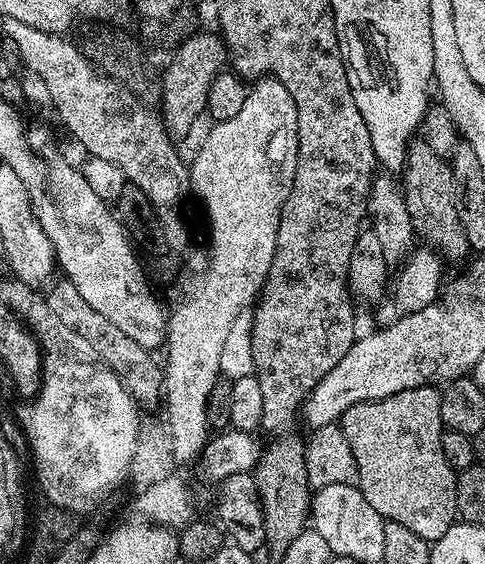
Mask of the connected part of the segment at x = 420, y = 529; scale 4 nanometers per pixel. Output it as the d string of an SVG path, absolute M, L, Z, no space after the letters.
M425 385L424 387L412 387L408 391L400 391L396 395L388 395L388 399L369 401L368 403L356 403L356 407L348 407L348 411L344 411L344 415L340 419L344 436L348 438L348 444L352 446L352 455L356 455L356 471L358 472L356 484L364 495L364 499L368 499L370 506L380 514L383 521L401 523L403 527L408 527L408 531L420 535L420 539L431 543L438 541L440 535L444 535L444 531L448 531L448 527L455 524L458 511L456 507L456 483L458 482L458 473L448 463L448 459L444 459L444 447L442 446L444 426L442 424L442 416L440 415L441 402L441 392L439 392L435 386Z

